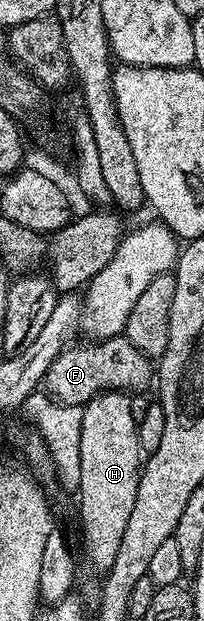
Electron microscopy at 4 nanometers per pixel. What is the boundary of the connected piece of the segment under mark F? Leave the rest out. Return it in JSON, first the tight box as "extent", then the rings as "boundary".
{"extent":[42,335,153,407],"boundary":[[[123,335],[108,337],[104,341],[93,340],[91,343],[84,344],[88,345],[69,344],[50,363],[42,382],[43,388],[49,397],[61,401],[64,405],[79,405],[83,407],[101,391],[144,391],[144,388],[148,385],[148,380],[151,377],[153,380],[153,362],[142,351],[138,351],[138,347],[134,347],[127,337]]]}

